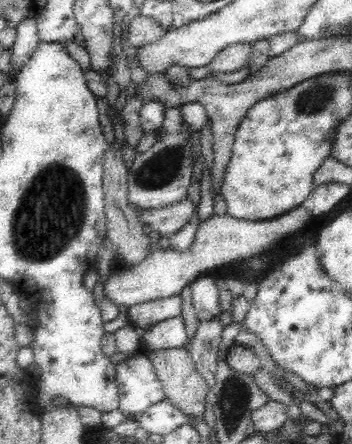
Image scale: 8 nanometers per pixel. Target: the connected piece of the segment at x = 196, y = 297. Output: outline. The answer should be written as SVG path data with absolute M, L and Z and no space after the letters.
M210 275L202 276L191 284L191 295L191 302L201 323L221 315L219 290L215 279Z

